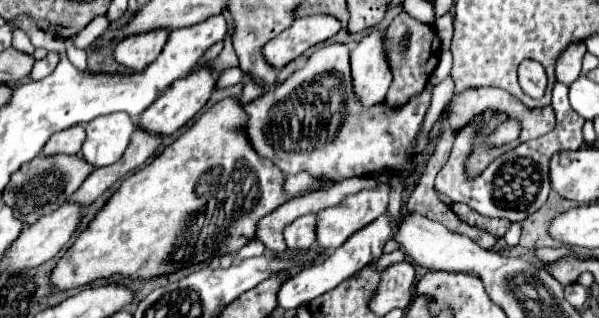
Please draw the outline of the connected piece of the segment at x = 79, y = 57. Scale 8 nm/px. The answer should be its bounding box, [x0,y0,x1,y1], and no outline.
[65,38,87,70]

